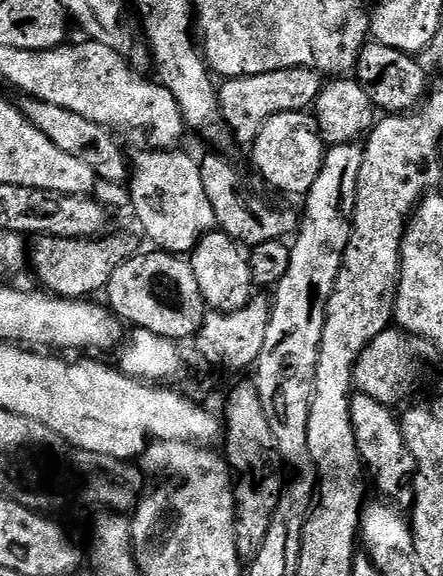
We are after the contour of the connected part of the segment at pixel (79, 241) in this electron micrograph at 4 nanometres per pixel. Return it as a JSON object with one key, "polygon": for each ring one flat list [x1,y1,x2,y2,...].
{"polygon":[[108,233,97,238,48,238,34,239,35,247,29,250,29,266,44,282,50,293,60,298,86,299,106,287,113,272,122,262,132,257,131,242,123,234]]}

